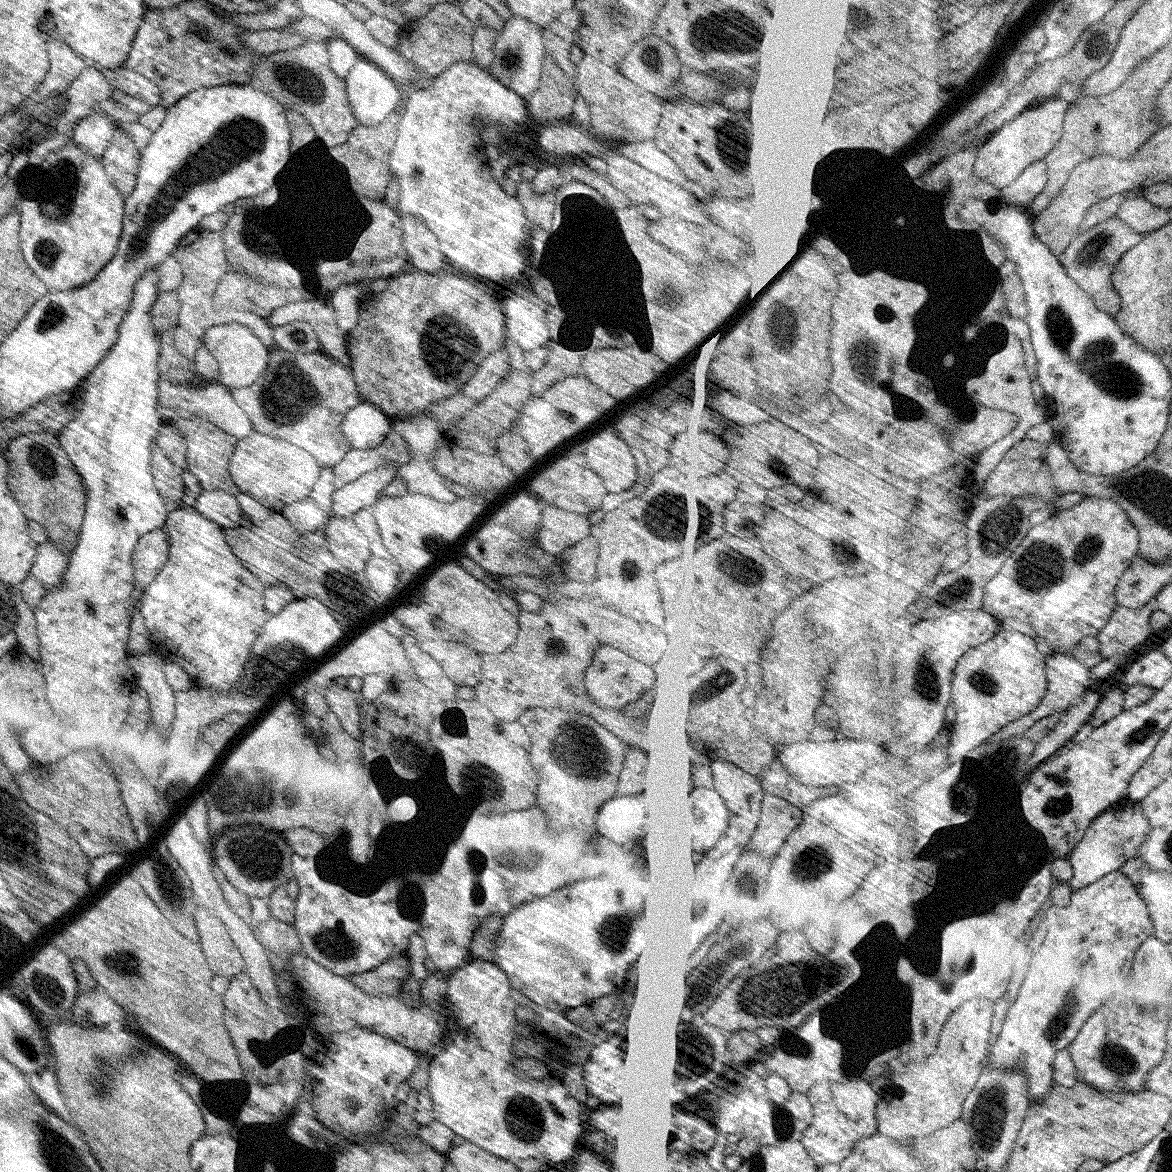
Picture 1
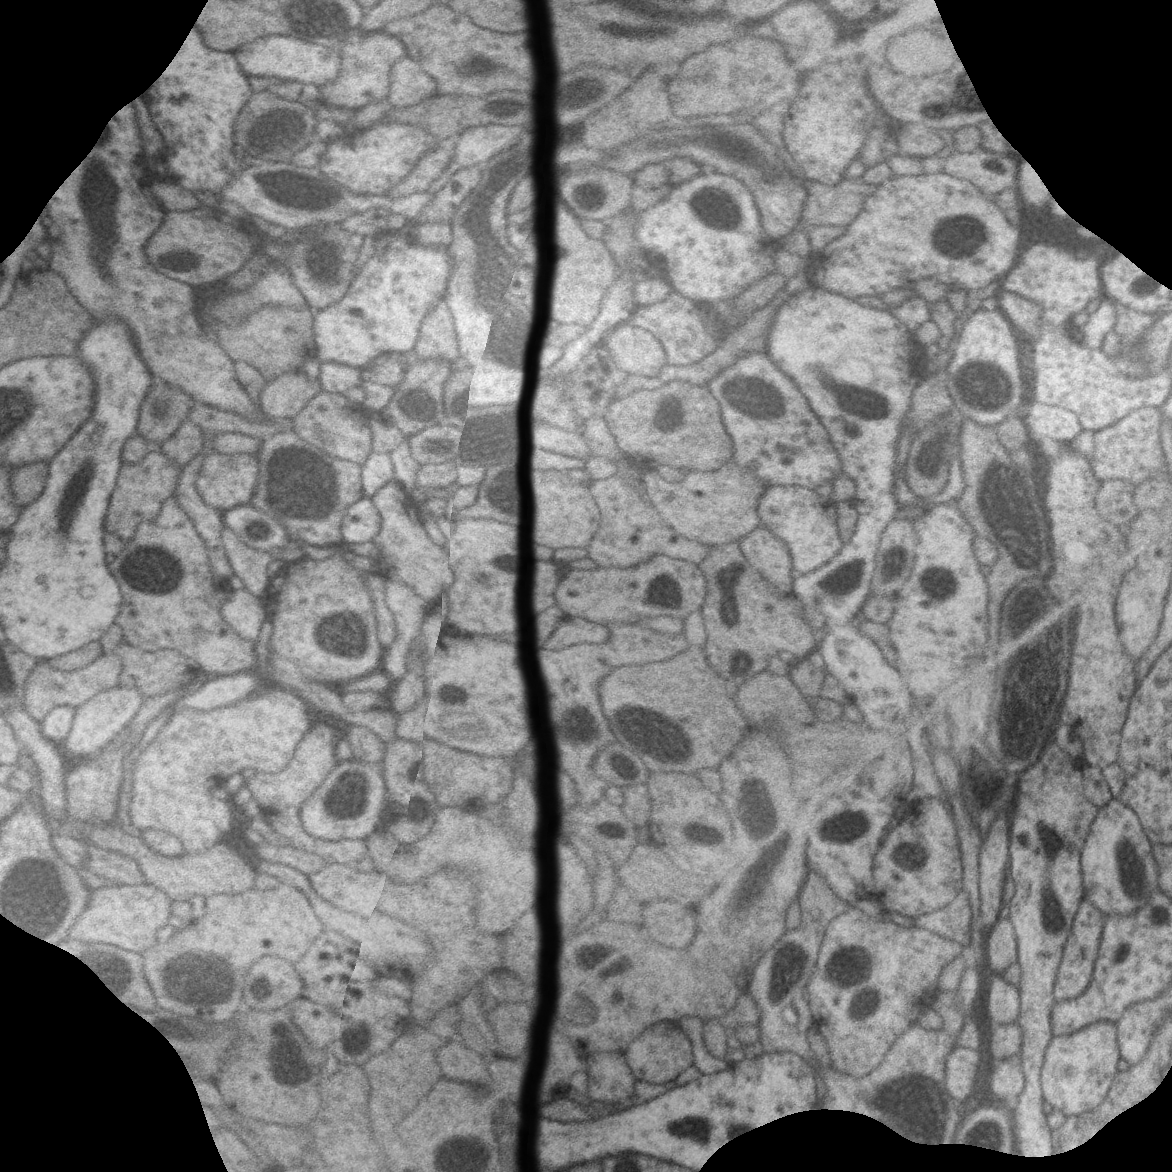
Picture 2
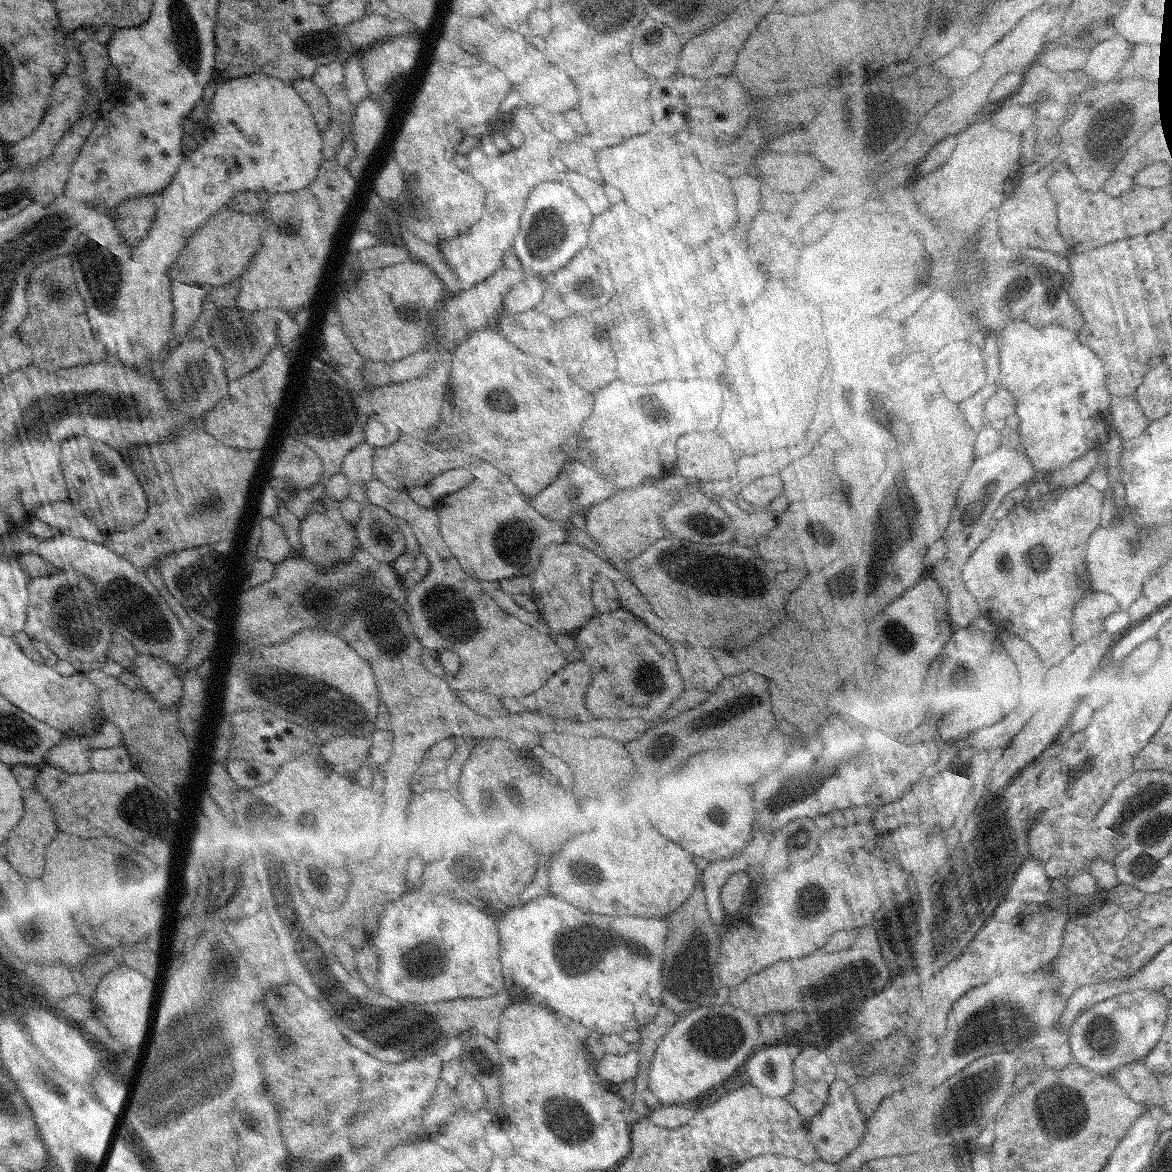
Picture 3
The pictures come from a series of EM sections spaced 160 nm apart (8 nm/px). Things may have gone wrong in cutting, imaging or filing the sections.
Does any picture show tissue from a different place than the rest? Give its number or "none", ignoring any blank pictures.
none

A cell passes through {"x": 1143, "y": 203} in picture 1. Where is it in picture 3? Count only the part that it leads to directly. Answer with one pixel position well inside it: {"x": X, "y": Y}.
{"x": 1093, "y": 220}

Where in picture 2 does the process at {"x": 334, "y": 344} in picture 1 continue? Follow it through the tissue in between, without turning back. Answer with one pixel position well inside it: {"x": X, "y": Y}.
{"x": 250, "y": 565}

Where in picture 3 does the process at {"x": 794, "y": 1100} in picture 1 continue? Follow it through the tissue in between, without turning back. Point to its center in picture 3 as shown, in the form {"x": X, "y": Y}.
{"x": 664, "y": 1164}

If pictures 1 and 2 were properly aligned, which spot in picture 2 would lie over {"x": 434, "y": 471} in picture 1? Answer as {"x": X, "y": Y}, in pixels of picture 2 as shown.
{"x": 429, "y": 542}

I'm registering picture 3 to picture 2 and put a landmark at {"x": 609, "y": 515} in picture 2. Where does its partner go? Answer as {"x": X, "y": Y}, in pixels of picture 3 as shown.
{"x": 548, "y": 693}

